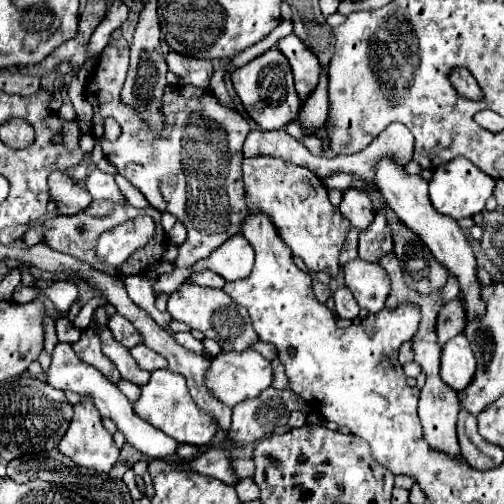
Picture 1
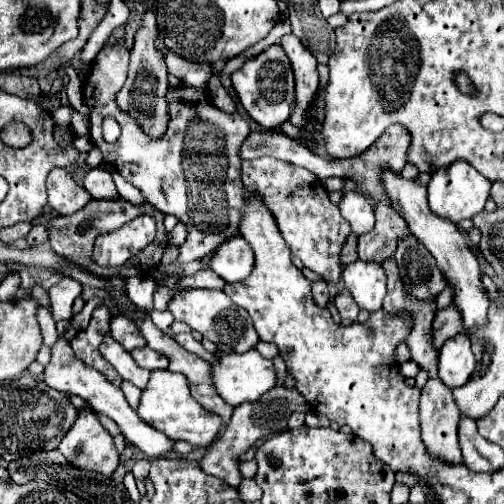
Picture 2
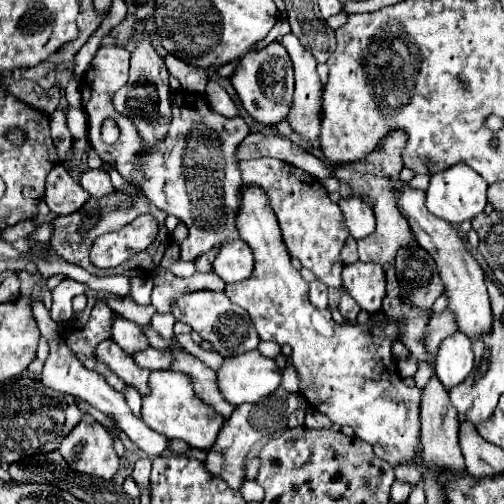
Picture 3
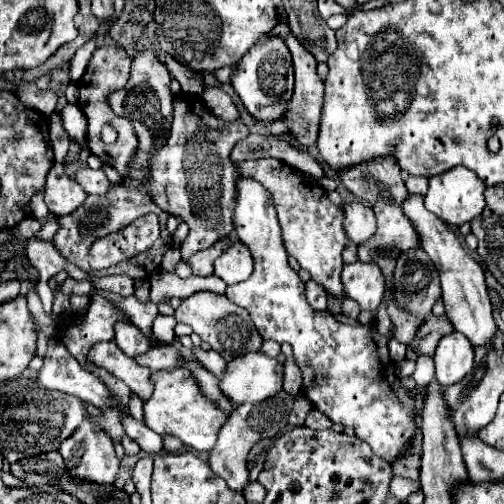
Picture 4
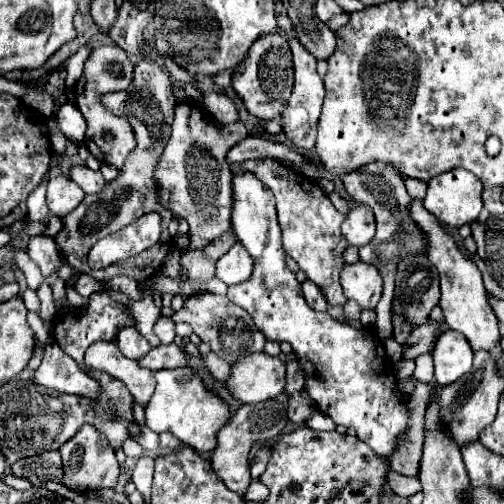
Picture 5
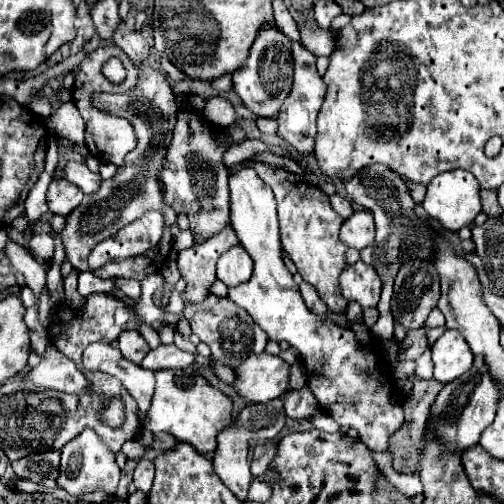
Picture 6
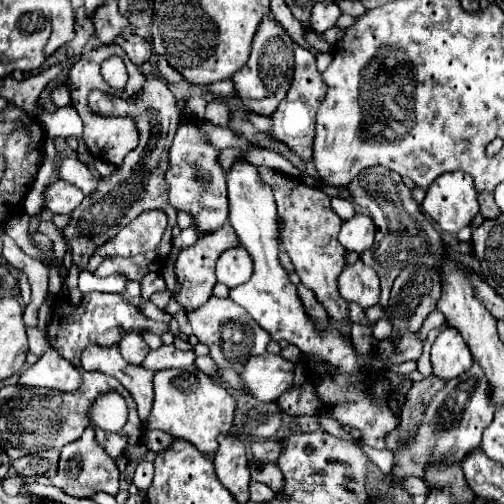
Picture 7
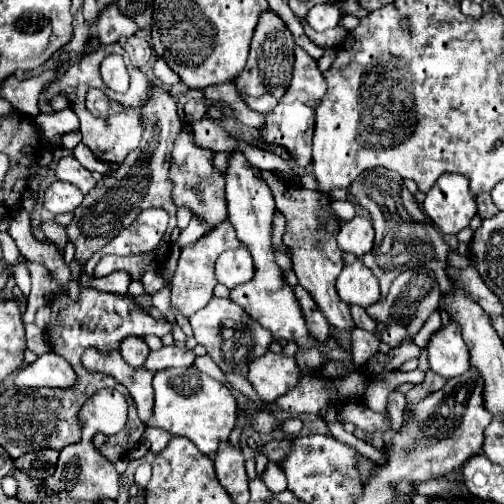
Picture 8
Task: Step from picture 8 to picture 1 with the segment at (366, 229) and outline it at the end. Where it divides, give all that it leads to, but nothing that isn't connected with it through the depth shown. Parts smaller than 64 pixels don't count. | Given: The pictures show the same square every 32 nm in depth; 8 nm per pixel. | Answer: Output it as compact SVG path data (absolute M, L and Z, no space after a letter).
M346 188L338 208L350 220L350 224L360 230L366 230L366 226L374 220L372 200L364 188Z

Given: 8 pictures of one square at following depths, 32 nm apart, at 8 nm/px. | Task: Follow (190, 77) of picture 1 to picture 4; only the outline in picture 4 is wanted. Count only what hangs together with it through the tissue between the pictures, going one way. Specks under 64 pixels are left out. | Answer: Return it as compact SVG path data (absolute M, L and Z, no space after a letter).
M170 54L166 56L166 68L172 74L172 78L176 78L182 86L182 92L204 92L204 80L198 72L188 70L188 66L176 62Z

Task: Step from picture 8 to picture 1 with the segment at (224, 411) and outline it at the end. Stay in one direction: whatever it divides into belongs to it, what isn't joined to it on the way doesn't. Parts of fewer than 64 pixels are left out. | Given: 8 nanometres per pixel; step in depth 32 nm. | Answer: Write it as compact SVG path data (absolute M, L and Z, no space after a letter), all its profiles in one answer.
M168 368L166 370L154 370L152 376L150 376L150 382L140 386L140 396L134 402L134 412L142 420L150 422L158 430L172 436L176 442L192 444L192 446L198 446L198 448L206 446L218 430L218 424L208 414L204 414L198 408L198 404L192 400L192 396L188 394L184 376L170 372Z

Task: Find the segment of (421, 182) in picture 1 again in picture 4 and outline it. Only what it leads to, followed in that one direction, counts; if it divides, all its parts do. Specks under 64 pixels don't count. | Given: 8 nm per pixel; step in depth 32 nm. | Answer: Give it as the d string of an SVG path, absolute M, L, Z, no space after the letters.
M408 194L406 200L402 202L402 210L408 216L408 220L412 222L414 230L418 234L420 246L428 252L428 256L432 258L432 262L438 268L440 282L442 282L442 298L446 304L446 314L450 316L454 330L462 332L472 342L472 346L486 344L496 334L496 322L492 316L492 302L488 298L488 286L484 280L484 270L466 252L458 234L450 226L442 224L442 220L438 216L432 216L432 212L428 212L424 208L424 196Z

